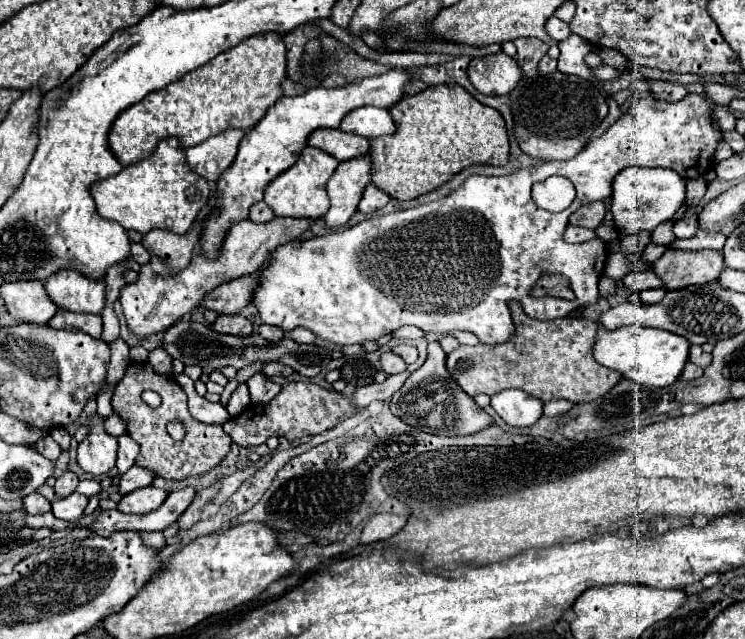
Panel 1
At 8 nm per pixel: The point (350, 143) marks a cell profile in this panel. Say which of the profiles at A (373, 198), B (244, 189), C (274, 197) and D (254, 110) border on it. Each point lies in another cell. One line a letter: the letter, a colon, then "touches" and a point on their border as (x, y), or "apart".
A: apart
B: touches (319, 128)
C: touches (324, 152)
D: apart

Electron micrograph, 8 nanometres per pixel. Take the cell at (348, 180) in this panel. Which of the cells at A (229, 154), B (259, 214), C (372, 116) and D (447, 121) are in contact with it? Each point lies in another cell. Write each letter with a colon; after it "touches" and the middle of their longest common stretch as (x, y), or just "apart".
A: apart
B: apart
C: apart
D: touches (370, 168)

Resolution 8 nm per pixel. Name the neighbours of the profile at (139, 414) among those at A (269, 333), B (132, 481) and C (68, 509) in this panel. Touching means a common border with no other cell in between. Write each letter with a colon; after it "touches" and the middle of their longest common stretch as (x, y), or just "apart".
A: apart
B: touches (145, 469)
C: apart

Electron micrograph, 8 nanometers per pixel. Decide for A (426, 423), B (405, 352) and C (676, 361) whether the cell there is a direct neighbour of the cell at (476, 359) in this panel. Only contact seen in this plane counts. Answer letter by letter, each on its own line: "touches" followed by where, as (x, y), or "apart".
A: touches (455, 380)
B: apart
C: touches (598, 361)

